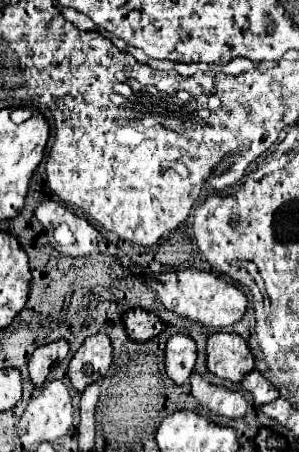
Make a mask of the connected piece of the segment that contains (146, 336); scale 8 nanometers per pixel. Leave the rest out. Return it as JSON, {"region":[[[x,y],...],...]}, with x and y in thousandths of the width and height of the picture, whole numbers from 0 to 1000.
{"region":[[[438,684],[418,697],[418,732],[431,737],[438,754],[498,754],[525,746],[552,728],[552,715],[518,692],[478,688],[478,684]]]}

